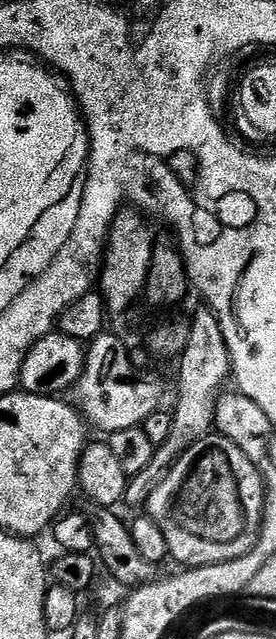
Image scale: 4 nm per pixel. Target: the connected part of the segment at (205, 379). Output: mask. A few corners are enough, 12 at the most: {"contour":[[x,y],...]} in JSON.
{"contour":[[201,304],[179,357],[171,432],[130,477],[124,505],[214,429],[231,378],[217,313]]}

